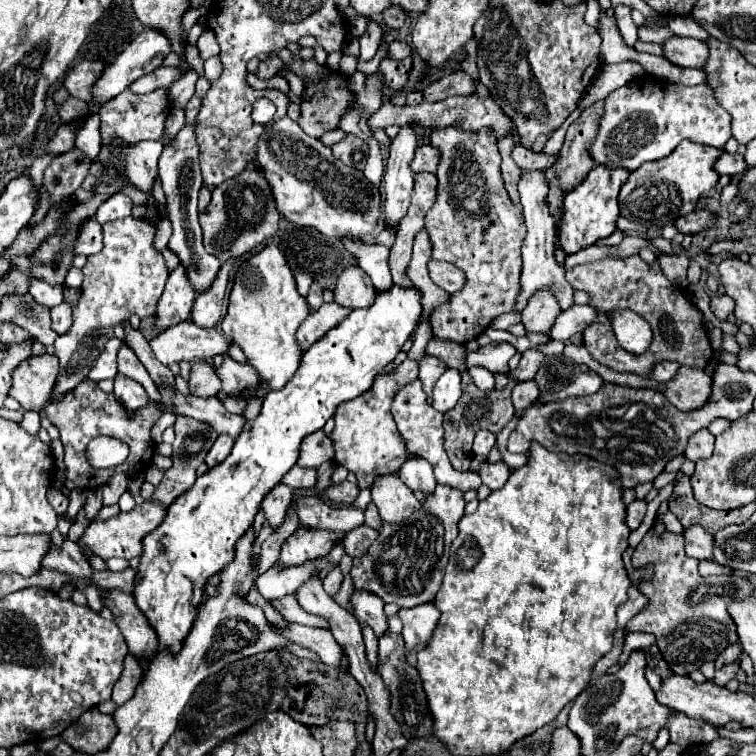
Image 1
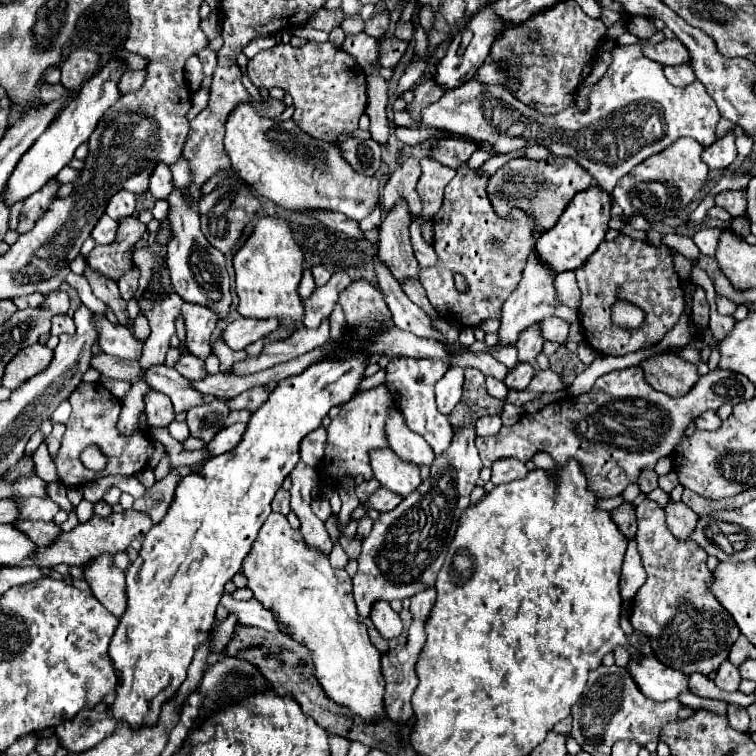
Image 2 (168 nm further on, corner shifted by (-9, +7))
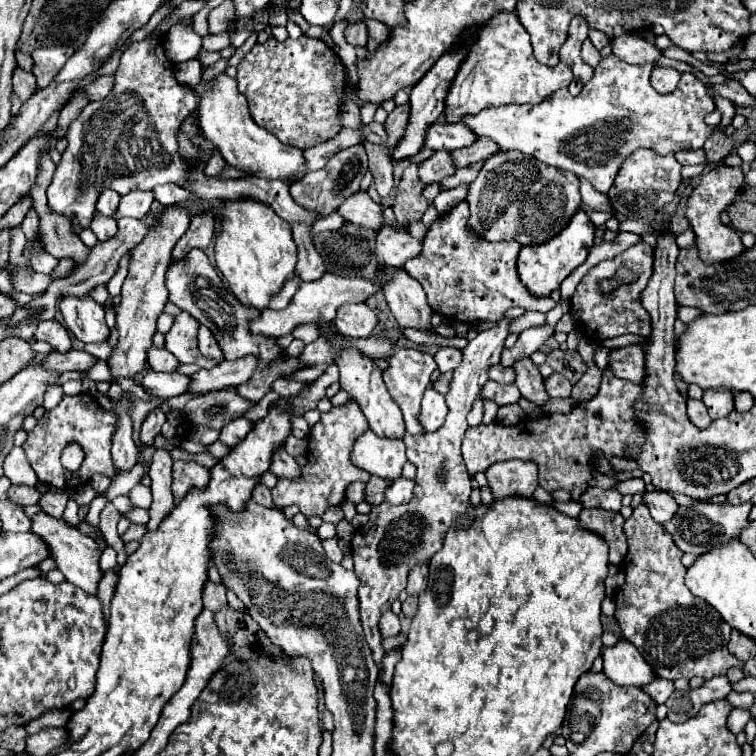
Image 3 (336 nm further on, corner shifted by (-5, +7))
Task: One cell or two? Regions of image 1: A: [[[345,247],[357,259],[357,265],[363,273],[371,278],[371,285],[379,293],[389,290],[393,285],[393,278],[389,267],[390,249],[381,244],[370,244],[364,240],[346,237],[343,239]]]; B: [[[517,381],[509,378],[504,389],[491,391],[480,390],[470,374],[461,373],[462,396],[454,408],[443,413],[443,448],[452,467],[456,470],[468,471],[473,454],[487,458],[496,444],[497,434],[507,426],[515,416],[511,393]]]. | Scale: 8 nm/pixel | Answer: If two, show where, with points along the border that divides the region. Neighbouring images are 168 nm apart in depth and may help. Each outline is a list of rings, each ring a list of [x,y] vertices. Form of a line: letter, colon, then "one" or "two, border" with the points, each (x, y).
A: one
B: two, border (496, 435), (487, 429), (480, 429), (472, 440), (473, 453)

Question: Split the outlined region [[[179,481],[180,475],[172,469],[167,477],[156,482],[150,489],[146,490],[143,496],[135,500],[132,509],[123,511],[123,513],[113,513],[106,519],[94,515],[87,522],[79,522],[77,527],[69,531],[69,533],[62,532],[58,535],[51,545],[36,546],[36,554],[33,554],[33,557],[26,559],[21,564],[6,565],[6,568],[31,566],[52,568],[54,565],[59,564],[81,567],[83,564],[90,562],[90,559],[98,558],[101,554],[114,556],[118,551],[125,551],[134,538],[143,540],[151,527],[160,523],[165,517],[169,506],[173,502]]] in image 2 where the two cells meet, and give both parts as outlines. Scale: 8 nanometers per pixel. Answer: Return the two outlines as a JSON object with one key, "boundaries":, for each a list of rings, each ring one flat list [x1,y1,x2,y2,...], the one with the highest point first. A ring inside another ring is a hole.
{"boundaries":[[[172,469,162,481,156,482,139,499,135,500,132,509,149,515,154,525,160,523,165,517,169,506,173,502,173,497,180,475]],[[134,509,123,511,123,513,113,513,106,519,94,515,87,522,79,522,77,527,69,533,62,532,51,545,36,546,36,554,33,554,33,557,26,559,21,564,6,565,6,568,31,566,52,568,59,564,81,567,83,564,90,562,90,559,98,558,101,554,114,556,118,551,125,551,134,538,143,540,153,525,149,515]]]}

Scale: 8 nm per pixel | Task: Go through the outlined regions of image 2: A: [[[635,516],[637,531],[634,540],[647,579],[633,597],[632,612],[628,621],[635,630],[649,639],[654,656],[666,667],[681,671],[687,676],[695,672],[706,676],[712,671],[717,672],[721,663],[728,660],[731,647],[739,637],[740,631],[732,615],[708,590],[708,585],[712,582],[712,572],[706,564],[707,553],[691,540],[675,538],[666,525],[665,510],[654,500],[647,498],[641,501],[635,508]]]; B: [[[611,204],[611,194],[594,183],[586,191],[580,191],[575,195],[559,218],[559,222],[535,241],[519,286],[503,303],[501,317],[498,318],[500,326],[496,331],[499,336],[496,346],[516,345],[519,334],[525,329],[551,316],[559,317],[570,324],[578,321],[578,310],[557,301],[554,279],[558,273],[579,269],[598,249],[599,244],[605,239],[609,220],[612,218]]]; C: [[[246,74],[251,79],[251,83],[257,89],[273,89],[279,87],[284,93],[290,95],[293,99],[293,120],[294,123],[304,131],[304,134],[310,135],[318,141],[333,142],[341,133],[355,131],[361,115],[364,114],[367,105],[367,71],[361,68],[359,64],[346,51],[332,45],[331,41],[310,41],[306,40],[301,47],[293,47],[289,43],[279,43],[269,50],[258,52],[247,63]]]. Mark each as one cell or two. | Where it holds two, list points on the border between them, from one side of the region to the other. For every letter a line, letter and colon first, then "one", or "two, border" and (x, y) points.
A: one
B: two, border (534, 249), (537, 259), (556, 273)
C: one

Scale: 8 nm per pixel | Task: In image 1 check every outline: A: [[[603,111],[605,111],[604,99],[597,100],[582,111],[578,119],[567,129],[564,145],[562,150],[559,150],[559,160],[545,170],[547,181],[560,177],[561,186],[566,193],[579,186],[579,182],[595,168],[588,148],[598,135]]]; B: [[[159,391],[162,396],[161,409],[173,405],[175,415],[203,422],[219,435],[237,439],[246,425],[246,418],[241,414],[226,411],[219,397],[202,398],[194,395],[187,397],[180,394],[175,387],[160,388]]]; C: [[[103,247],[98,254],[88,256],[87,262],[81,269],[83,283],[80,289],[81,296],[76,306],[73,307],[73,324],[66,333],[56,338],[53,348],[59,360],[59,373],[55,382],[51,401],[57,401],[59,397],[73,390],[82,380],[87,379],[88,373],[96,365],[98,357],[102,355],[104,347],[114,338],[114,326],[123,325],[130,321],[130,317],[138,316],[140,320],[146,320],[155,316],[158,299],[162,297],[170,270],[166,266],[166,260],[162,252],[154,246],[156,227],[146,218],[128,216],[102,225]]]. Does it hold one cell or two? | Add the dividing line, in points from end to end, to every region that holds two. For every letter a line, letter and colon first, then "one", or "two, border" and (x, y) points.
A: one
B: one
C: one

